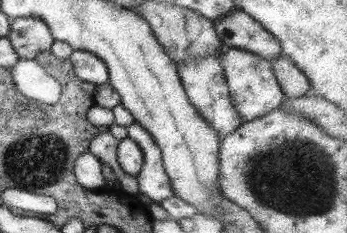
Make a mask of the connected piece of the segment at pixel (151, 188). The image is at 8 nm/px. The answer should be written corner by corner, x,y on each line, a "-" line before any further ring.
139,124
127,126
127,137
133,140
142,151
143,164
139,174
134,178
137,183
137,196
146,204
159,204
173,196
168,178
163,170
162,154
152,136

